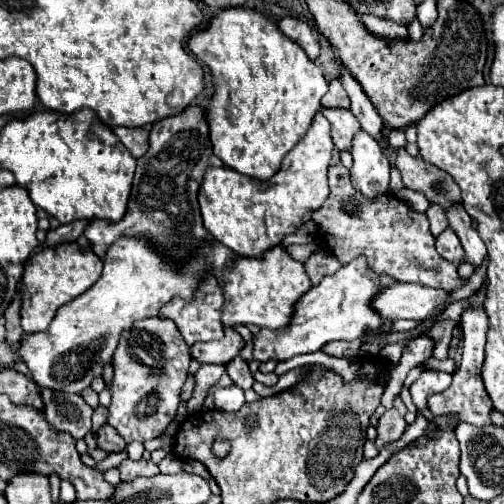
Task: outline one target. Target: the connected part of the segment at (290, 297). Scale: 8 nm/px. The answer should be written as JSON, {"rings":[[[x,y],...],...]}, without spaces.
{"rings":[[[275,246],[265,258],[237,258],[237,270],[225,278],[223,324],[255,324],[259,328],[283,330],[291,324],[297,300],[311,290],[311,280],[301,262],[293,260],[285,248]]]}

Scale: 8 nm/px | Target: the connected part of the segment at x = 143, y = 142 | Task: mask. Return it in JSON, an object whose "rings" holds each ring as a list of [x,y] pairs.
{"rings":[[[119,126],[113,132],[135,158],[141,158],[147,152],[147,148],[149,148],[149,130],[147,128],[121,128]]]}

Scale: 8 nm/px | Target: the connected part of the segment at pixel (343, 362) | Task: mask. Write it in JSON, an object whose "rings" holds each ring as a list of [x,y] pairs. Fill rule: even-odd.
{"rings":[[[313,352],[313,354],[301,354],[301,356],[295,356],[291,360],[279,362],[277,368],[275,368],[275,374],[281,376],[281,374],[285,374],[293,368],[305,366],[305,364],[321,364],[329,370],[335,370],[337,374],[341,374],[345,384],[351,384],[357,378],[357,372],[359,372],[359,366],[351,358],[335,358],[335,356],[327,356],[323,352]]]}

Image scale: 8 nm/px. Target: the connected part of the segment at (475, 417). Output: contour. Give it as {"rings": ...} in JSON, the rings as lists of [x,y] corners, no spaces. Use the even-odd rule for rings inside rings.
{"rings":[[[471,308],[465,310],[461,316],[461,326],[463,326],[463,360],[459,370],[453,374],[453,384],[449,390],[435,394],[429,398],[429,410],[433,416],[441,414],[457,414],[461,422],[471,422],[471,424],[489,424],[489,412],[493,408],[493,402],[489,400],[489,394],[483,386],[481,380],[481,370],[485,362],[485,342],[487,342],[487,332],[489,332],[489,318],[483,308]]]}

